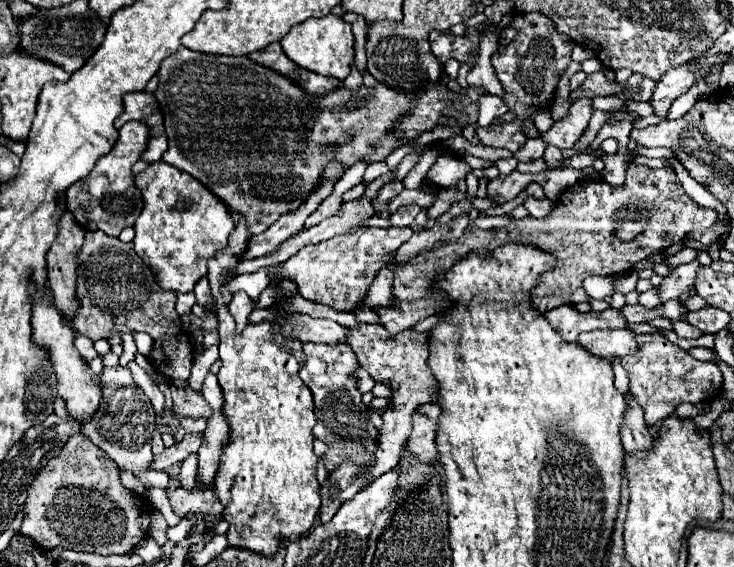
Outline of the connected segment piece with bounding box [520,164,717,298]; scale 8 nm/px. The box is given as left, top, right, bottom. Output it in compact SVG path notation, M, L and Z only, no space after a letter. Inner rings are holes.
M628 166L626 180L618 188L610 188L602 178L582 178L574 186L566 188L556 202L556 212L562 220L554 218L524 218L520 220L520 242L538 246L546 252L552 252L558 260L552 272L540 276L534 296L564 296L570 298L576 288L582 286L582 280L592 274L614 276L630 270L636 262L650 258L666 250L670 244L684 238L684 228L710 228L717 219L717 212L710 208L700 208L684 192L676 172L672 168L652 170L646 166ZM616 210L648 210L650 220L642 234L630 242L616 238Z

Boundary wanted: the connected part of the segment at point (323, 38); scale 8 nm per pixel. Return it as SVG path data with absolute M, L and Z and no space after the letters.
M328 14L318 20L310 18L304 24L296 24L280 40L280 44L292 62L300 64L310 72L334 76L338 80L344 80L350 74L350 62L354 60L354 34L350 24L344 22L340 16Z

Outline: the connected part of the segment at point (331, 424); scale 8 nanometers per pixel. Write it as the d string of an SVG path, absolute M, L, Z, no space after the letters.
M308 342L304 344L304 358L306 362L300 368L300 378L314 394L314 404L316 404L314 412L318 420L318 424L314 426L314 436L328 444L328 450L324 454L328 472L338 468L344 460L368 464L376 450L374 440L378 436L378 430L370 422L370 412L362 404L362 394L358 392L354 378L350 378L350 374L360 368L352 348L348 344L328 346L328 344Z

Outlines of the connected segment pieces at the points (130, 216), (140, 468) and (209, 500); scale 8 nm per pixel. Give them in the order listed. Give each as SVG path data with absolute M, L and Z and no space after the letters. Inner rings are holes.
M126 122L120 128L120 138L116 146L102 156L94 170L68 188L68 210L74 220L86 230L102 230L108 236L118 236L126 226L132 226L142 212L142 198L134 186L132 164L140 160L148 142L148 128L140 122ZM102 178L102 182L98 182ZM106 188L106 190L104 190ZM104 190L104 192L102 192Z
M116 366L116 368L104 368L100 374L100 386L102 386L102 400L96 410L96 416L90 420L82 422L82 434L96 444L100 450L104 450L118 466L134 472L144 486L158 486L158 488L168 488L168 474L158 472L148 468L152 462L152 450L150 450L150 440L152 432L156 428L156 412L144 396L144 392L134 384L130 370Z
M198 486L192 492L188 492L184 488L176 488L170 494L170 504L172 504L172 510L180 518L184 514L188 514L188 512L194 512L200 520L206 520L206 518L220 520L222 518L222 510L224 510L222 504L216 500L212 488L200 490Z

